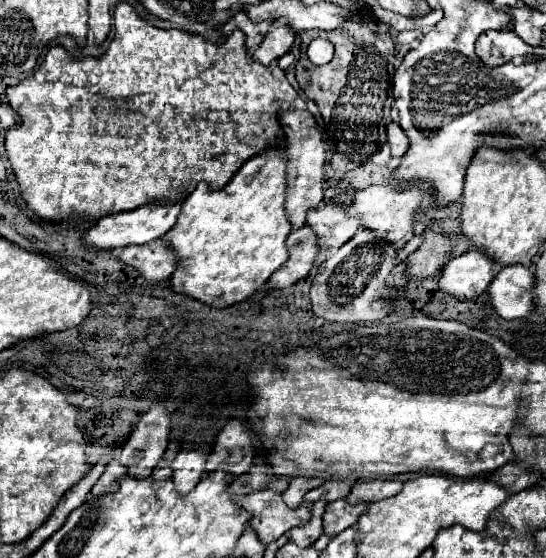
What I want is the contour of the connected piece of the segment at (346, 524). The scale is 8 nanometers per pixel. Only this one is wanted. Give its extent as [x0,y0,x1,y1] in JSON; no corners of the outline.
[324,500,368,538]

